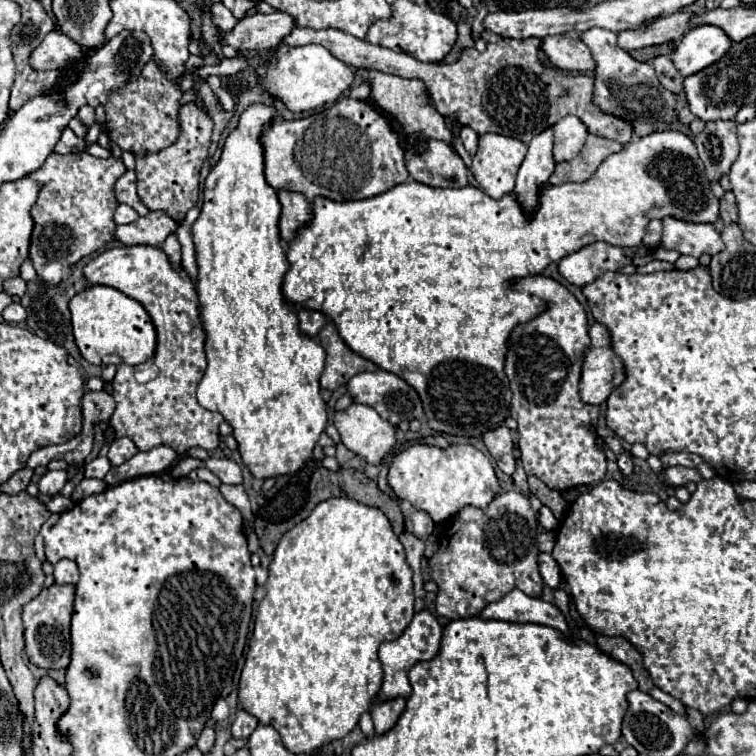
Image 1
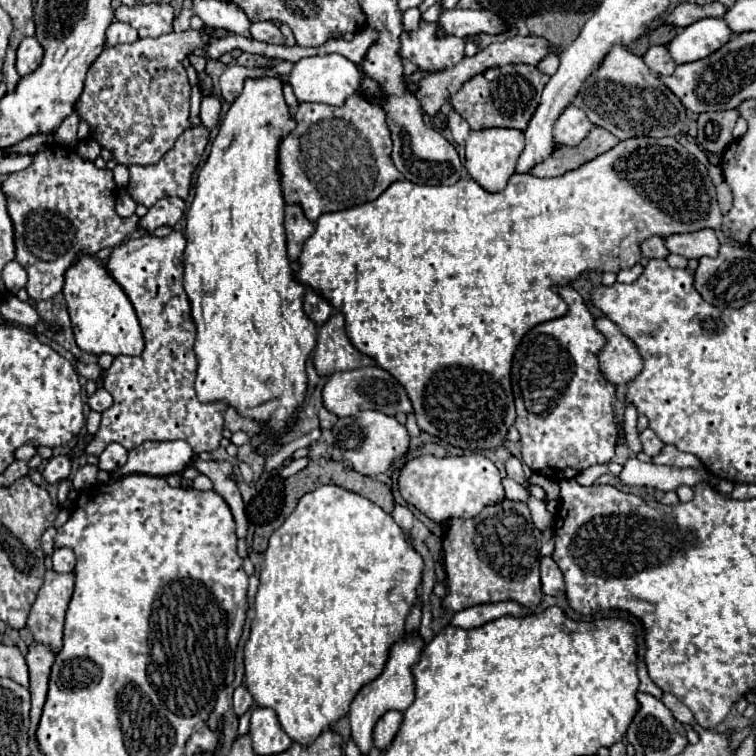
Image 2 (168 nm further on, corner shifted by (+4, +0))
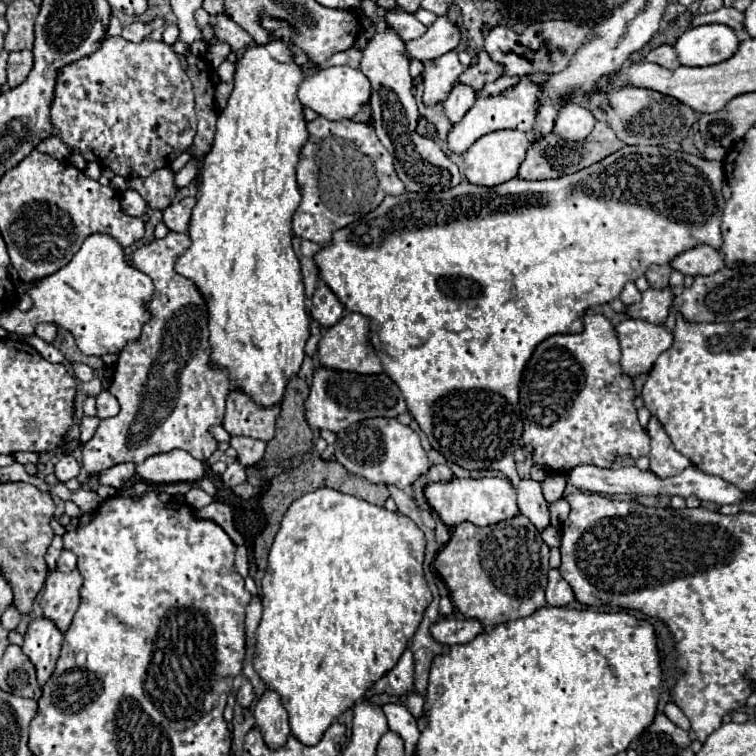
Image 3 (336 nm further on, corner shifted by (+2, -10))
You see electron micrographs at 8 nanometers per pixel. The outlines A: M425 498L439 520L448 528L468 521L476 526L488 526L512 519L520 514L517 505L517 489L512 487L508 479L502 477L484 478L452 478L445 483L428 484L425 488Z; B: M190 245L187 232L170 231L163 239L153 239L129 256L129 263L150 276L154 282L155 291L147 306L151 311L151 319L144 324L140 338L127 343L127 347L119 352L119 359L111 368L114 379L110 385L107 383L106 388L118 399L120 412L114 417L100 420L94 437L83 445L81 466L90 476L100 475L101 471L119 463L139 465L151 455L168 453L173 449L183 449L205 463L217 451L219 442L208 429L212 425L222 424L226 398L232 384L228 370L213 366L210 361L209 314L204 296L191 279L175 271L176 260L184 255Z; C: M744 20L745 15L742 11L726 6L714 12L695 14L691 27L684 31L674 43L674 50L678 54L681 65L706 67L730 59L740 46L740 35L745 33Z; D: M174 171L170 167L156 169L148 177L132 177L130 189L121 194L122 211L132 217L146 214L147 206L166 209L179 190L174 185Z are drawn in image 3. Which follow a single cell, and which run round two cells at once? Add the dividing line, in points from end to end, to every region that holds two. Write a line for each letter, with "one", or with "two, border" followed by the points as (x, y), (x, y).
A: one
B: one
C: two, border (691, 26), (709, 22), (721, 22), (727, 24), (739, 35)
D: two, border (130, 189), (133, 188), (147, 205)

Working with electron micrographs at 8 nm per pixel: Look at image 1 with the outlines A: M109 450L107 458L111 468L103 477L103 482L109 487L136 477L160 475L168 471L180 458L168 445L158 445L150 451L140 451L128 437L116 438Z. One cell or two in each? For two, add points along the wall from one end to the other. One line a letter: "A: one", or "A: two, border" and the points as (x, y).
A: two, border (138, 449), (130, 458), (120, 464), (111, 466)

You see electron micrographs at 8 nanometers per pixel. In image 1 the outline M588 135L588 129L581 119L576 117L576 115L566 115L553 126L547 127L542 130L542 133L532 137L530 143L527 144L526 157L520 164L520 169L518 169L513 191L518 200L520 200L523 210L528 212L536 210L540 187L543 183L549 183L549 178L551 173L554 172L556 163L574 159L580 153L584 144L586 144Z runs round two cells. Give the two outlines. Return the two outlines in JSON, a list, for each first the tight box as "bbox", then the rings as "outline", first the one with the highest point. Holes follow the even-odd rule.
[{"bbox":[553,115,589,163],"outline":[[[566,115],[553,125],[553,156],[555,163],[574,159],[589,135],[586,125],[576,115]]]},{"bbox":[515,126,556,212],"outline":[[[553,126],[534,135],[527,144],[528,149],[524,161],[515,179],[516,194],[523,210],[533,212],[538,205],[538,192],[543,183],[549,183],[551,173],[556,166],[553,156],[554,131]]]}]

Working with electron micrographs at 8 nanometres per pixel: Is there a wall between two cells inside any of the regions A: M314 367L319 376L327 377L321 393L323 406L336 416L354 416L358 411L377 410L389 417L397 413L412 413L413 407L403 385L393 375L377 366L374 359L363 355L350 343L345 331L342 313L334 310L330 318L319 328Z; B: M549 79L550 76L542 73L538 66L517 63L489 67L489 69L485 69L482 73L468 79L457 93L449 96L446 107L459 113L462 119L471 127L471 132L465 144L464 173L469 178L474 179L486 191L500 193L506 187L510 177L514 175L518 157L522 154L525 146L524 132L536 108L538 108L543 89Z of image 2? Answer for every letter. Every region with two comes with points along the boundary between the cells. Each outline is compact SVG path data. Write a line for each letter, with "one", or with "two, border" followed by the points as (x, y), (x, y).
A: two, border (376, 366), (366, 365), (339, 370), (327, 377)
B: two, border (471, 130), (497, 126), (515, 128), (523, 132)

